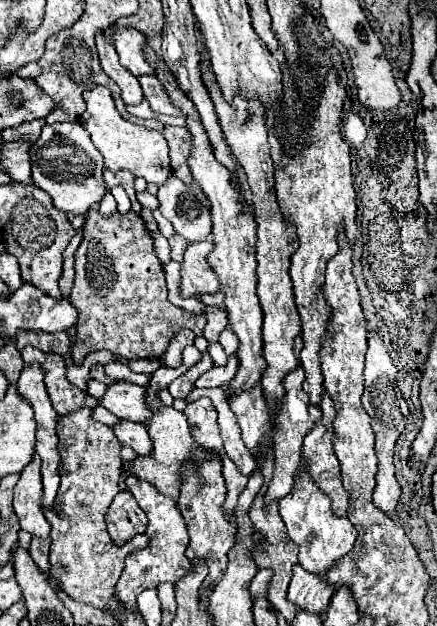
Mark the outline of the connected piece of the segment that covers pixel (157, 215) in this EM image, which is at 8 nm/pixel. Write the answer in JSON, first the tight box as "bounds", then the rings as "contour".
{"bounds":[154,211,174,239],"contour":[[[154,211],[154,219],[158,221],[158,227],[160,227],[160,233],[166,237],[166,239],[170,239],[170,237],[174,237],[174,227],[172,227],[172,223],[168,221],[168,219],[164,219],[162,217],[162,213],[160,211]]]}

